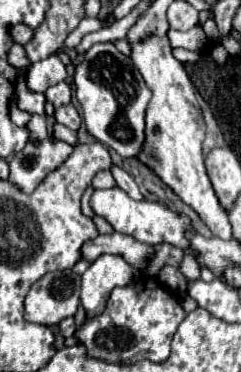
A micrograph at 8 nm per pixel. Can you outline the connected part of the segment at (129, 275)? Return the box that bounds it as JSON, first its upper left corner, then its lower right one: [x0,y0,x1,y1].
[81,253,135,315]

